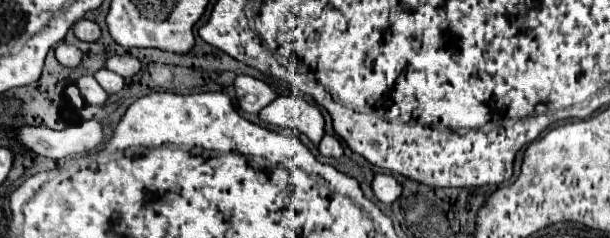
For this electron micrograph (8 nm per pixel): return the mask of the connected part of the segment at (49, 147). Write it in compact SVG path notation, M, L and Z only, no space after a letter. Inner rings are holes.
M84 121L82 125L54 131L48 127L22 127L16 131L16 141L40 157L64 159L68 155L88 153L102 143L102 125L98 121Z

